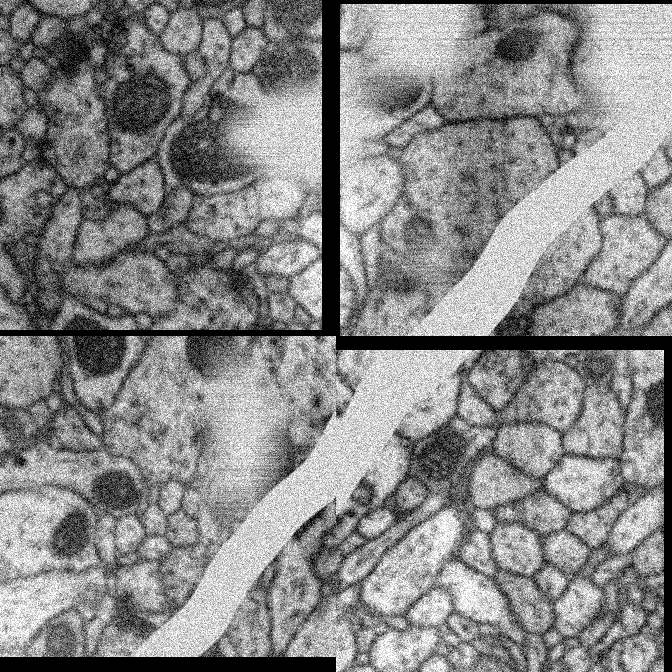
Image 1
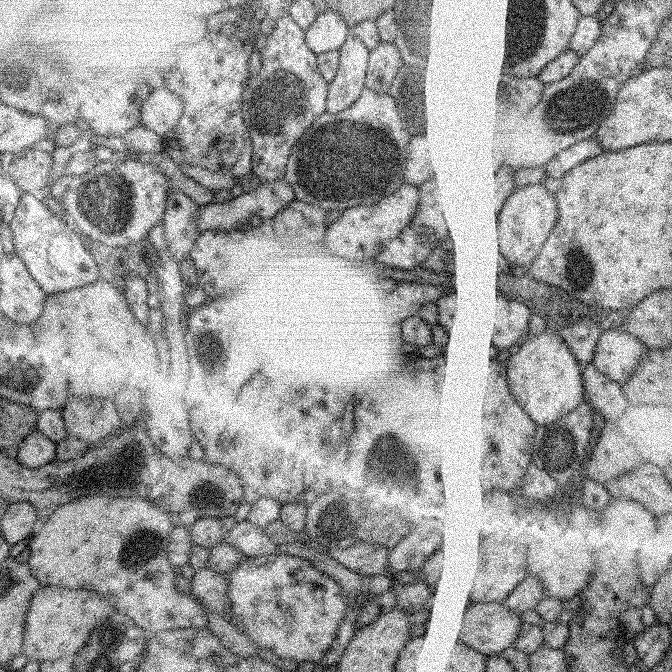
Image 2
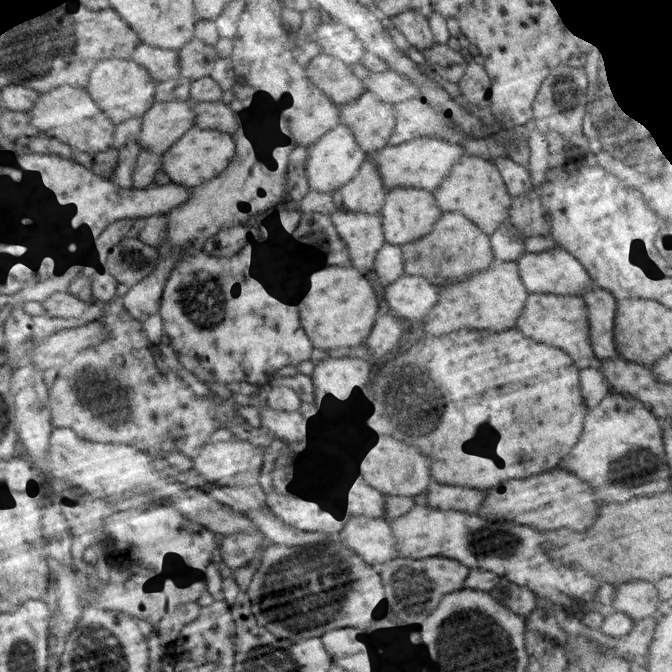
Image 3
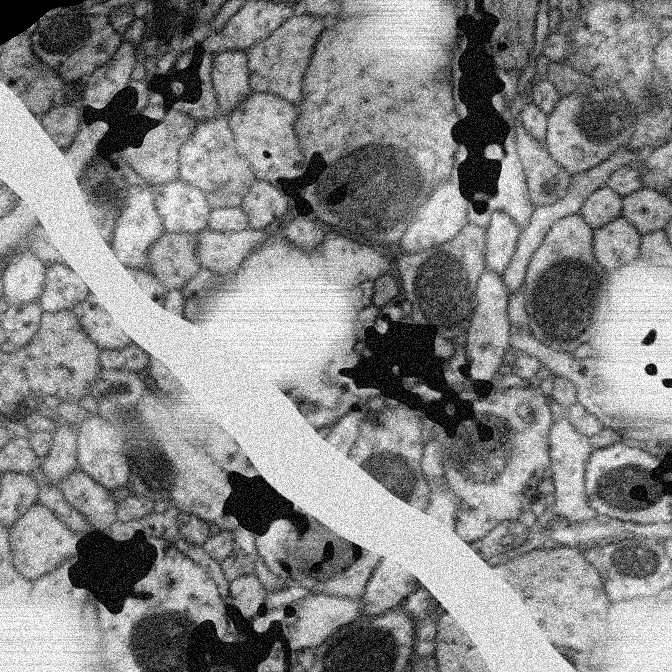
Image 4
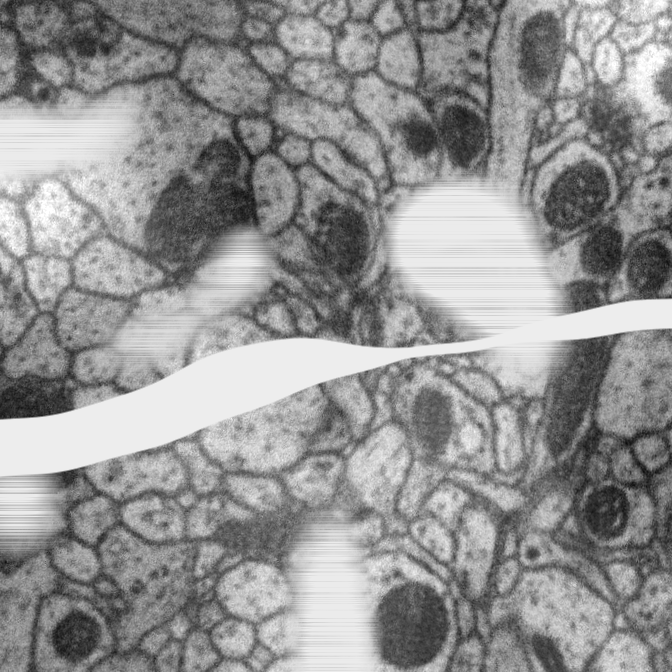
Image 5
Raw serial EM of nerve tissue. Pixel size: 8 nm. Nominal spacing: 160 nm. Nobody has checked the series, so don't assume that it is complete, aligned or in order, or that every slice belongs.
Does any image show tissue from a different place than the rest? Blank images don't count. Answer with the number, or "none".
none

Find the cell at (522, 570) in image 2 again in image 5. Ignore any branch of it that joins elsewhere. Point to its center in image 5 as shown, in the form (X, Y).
(251, 590)

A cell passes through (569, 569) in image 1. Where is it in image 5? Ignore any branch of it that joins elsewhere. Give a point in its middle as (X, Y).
(93, 518)

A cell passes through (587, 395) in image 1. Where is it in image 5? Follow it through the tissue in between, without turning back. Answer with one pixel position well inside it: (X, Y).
(41, 357)

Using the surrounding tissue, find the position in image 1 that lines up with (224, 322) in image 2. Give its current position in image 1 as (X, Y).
(104, 321)

